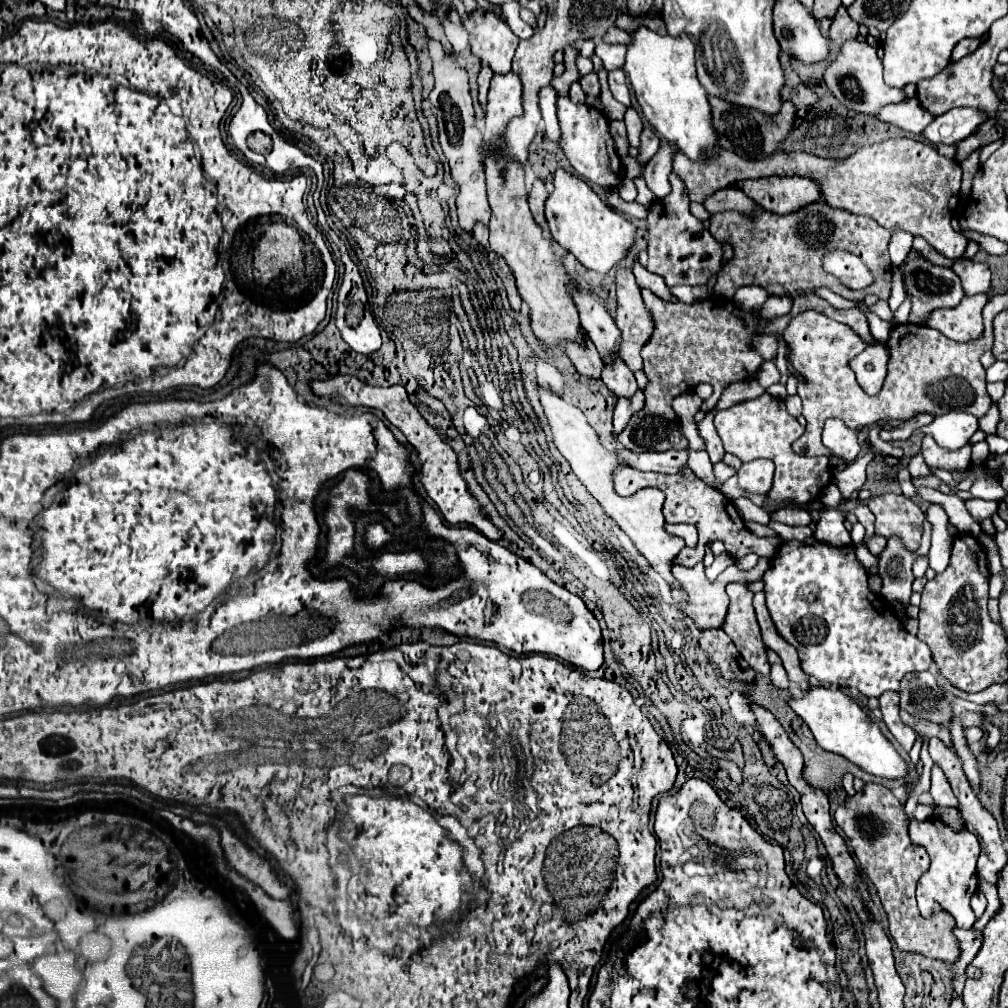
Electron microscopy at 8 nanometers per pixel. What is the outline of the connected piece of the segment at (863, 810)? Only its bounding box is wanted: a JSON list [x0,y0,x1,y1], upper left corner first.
[834,784,958,964]

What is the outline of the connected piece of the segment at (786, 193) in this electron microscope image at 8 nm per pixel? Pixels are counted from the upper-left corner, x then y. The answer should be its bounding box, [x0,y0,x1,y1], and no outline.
[734,176,822,214]

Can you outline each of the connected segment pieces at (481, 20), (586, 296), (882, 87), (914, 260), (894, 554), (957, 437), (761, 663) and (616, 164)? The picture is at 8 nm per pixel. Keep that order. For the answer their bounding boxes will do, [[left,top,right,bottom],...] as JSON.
[[464,10,518,72],[574,292,622,356],[824,40,906,116],[904,252,964,324],[878,532,930,604],[913,412,978,450],[722,582,770,674],[558,96,622,186]]

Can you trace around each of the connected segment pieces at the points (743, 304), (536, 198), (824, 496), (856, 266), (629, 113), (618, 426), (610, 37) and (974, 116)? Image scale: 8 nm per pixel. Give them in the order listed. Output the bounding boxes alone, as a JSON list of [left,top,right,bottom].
[[734,286,768,312],[528,180,548,228],[820,484,842,508],[823,251,872,290],[624,108,642,148],[614,390,644,436],[602,26,630,44],[922,108,984,146]]

